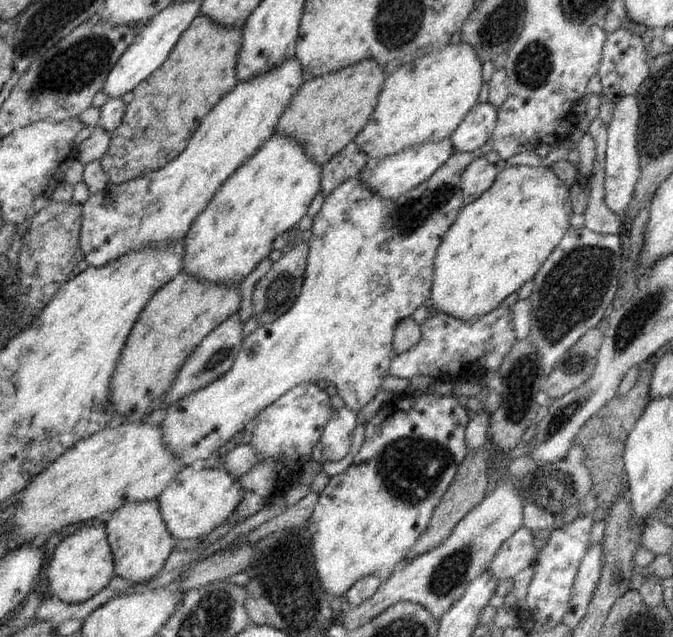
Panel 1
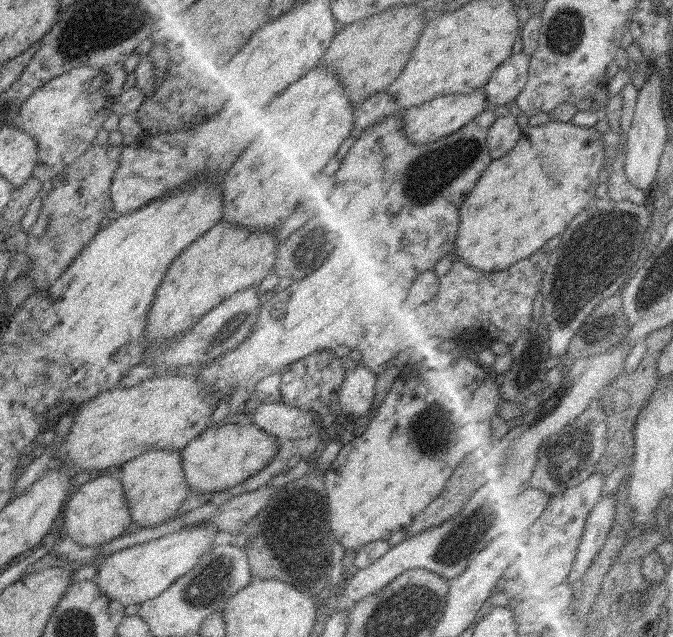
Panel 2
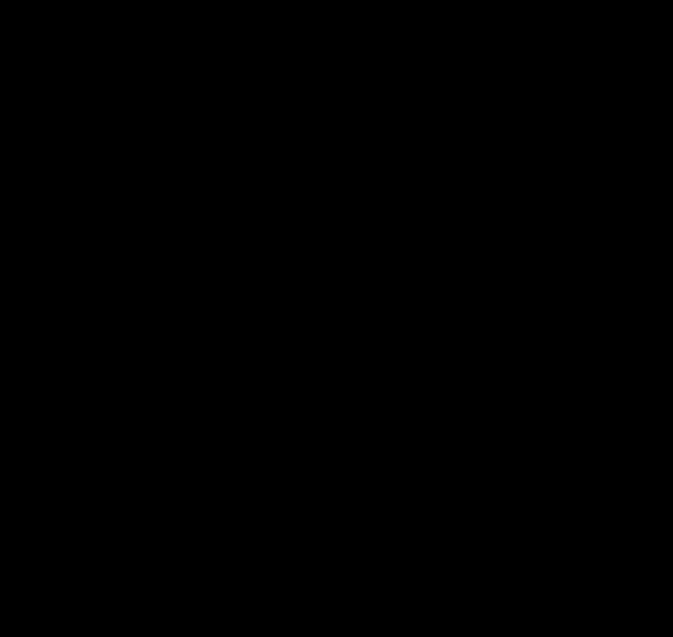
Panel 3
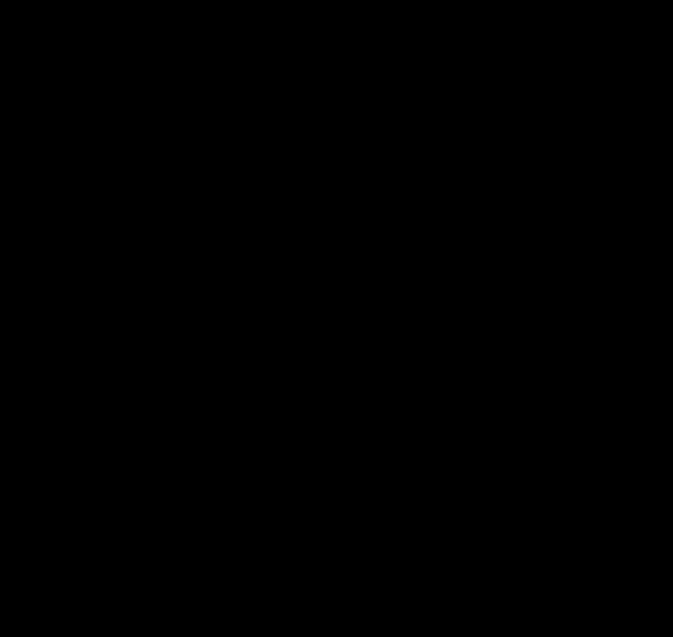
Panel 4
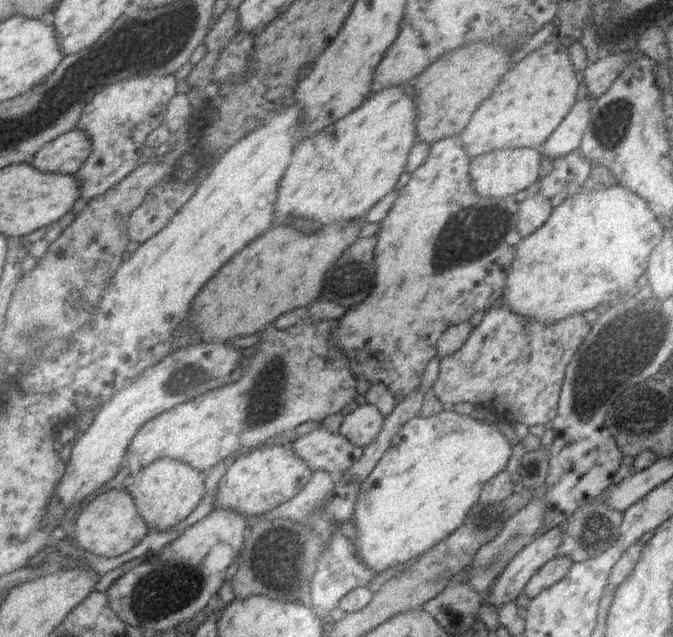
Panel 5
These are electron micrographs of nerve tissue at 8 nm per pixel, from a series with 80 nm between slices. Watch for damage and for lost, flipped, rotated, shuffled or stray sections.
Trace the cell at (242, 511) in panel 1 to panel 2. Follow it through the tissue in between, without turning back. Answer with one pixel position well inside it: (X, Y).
(313, 384)

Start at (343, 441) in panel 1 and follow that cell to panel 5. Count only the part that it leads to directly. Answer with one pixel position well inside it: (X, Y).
(361, 428)

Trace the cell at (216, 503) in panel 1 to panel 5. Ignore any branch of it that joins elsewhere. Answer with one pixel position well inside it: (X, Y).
(264, 480)

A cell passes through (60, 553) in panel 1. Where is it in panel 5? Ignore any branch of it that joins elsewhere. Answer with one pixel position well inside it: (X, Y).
(110, 526)

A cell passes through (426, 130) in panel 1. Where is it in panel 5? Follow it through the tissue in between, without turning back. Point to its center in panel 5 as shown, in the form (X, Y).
(534, 96)

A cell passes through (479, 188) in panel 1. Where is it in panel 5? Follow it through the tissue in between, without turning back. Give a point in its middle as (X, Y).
(533, 212)

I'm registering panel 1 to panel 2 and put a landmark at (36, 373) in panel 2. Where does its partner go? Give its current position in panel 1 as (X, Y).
(16, 425)

